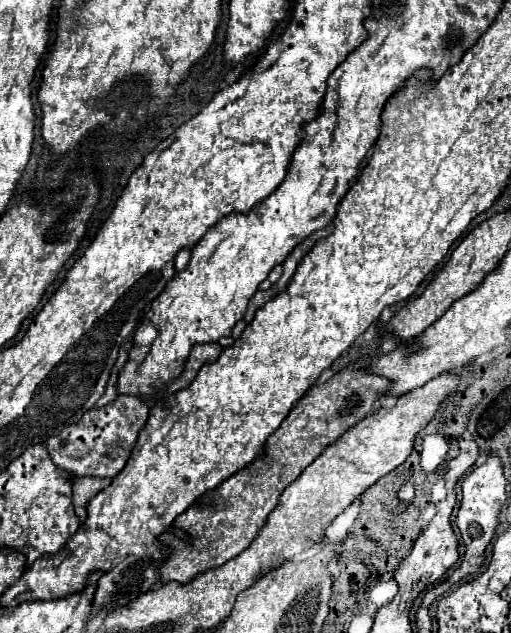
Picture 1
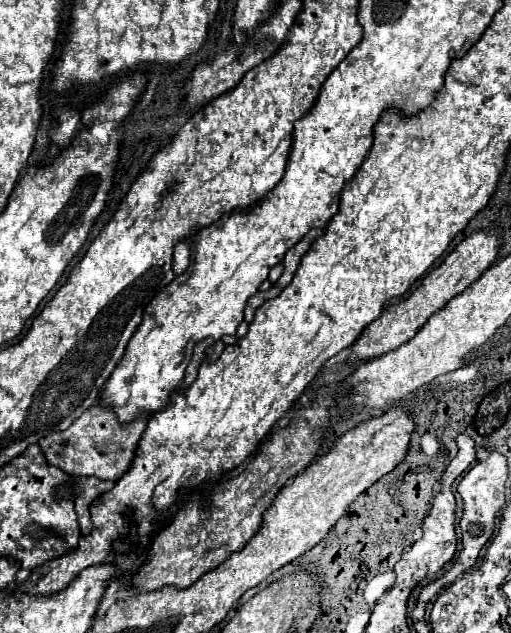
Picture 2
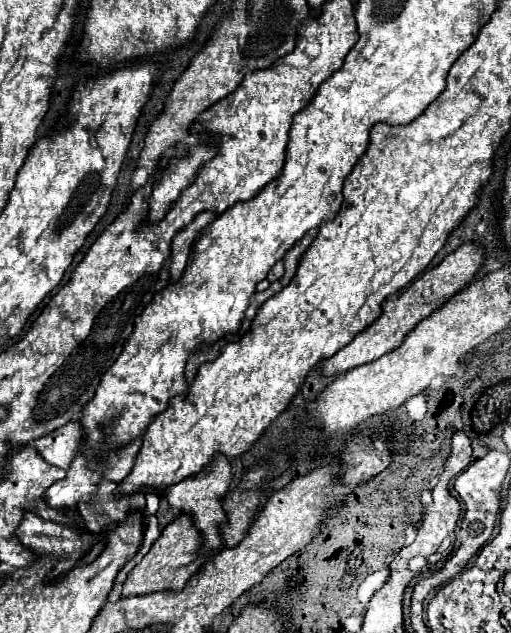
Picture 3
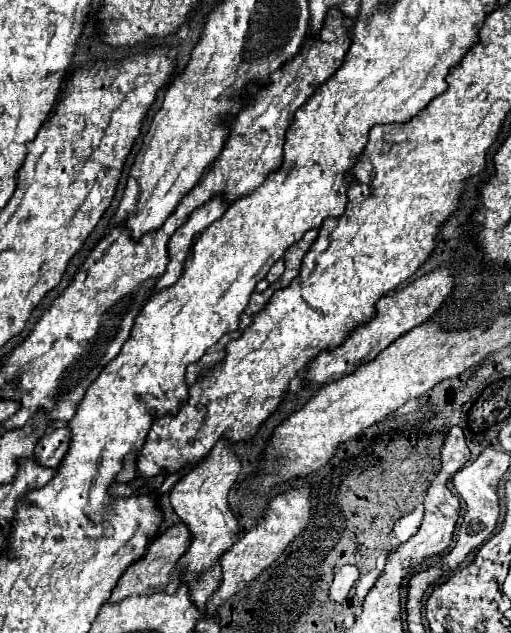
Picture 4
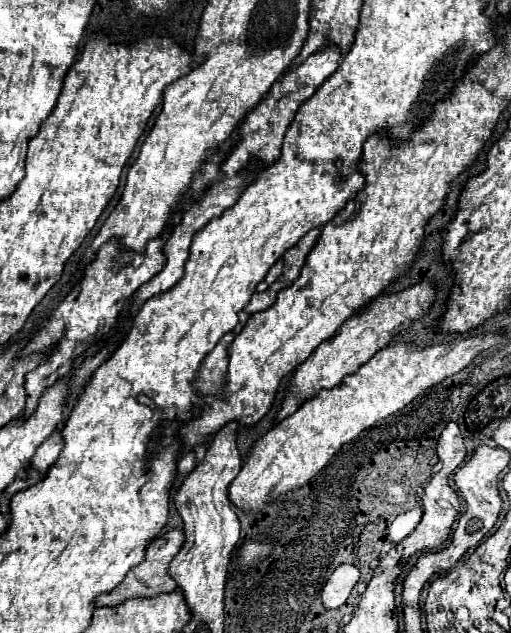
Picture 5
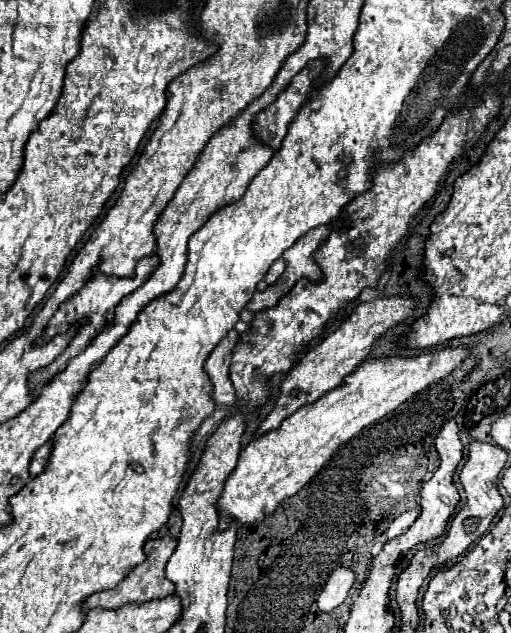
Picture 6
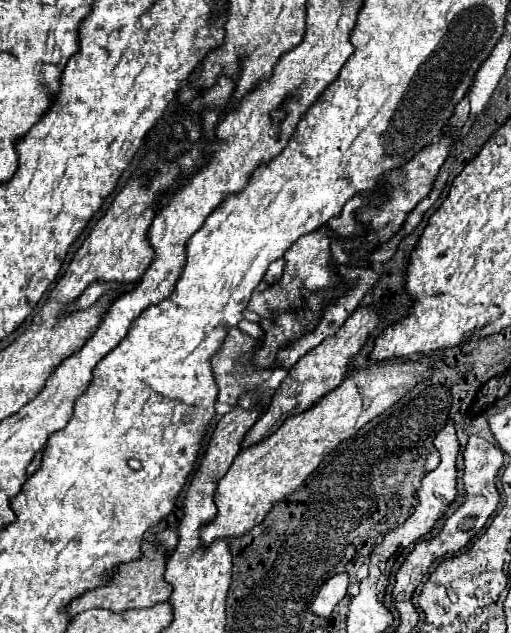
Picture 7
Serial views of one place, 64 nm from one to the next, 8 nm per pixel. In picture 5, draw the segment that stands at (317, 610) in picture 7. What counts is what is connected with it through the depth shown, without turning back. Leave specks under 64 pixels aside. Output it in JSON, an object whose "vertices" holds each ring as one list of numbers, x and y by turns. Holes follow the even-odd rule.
{"vertices":[[342,564,334,570,330,580,324,586,322,592,322,602,326,608,340,608,346,598,350,596,354,584,360,580,360,572,352,564]]}

